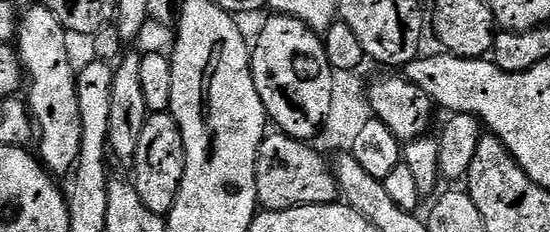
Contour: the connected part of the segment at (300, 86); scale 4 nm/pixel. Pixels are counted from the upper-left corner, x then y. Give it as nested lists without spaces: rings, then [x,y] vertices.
[[[270,16],[251,49],[253,81],[271,123],[287,136],[310,142],[319,135],[330,114],[334,69],[319,33],[295,16]]]

